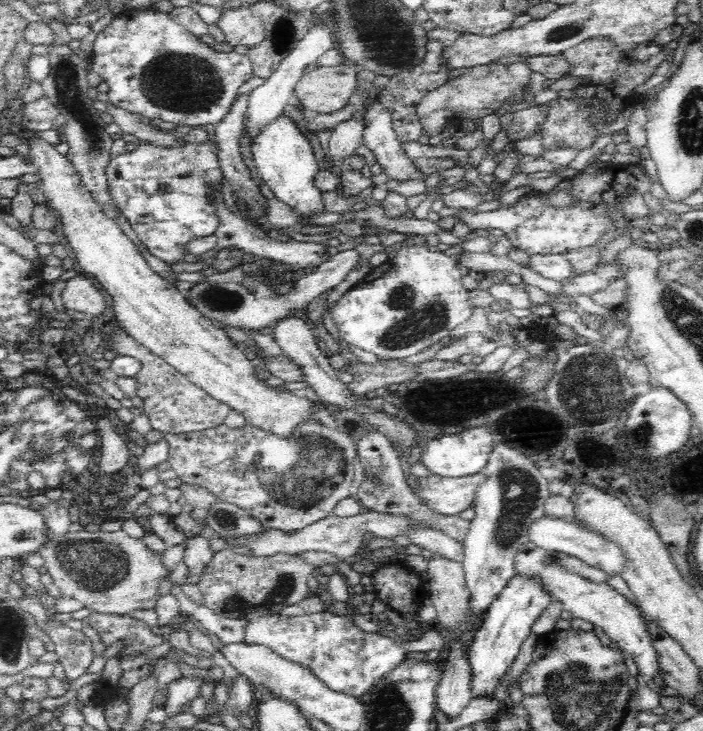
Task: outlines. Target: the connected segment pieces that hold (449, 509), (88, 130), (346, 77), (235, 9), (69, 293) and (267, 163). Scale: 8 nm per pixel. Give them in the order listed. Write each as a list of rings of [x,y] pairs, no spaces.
[[[483,474],[446,478],[438,475],[419,477],[413,494],[431,512],[441,516],[458,515],[473,503],[473,492],[481,483]]]
[[[51,43],[45,52],[45,56],[50,62],[50,73],[41,83],[45,96],[56,106],[59,114],[66,119],[66,124],[60,129],[70,146],[66,157],[78,169],[78,173],[82,175],[82,183],[93,195],[93,198],[103,206],[105,214],[116,220],[117,216],[122,214],[108,195],[104,176],[105,166],[111,159],[110,150],[114,139],[105,132],[107,125],[88,98],[87,75],[89,73],[85,70],[85,63],[83,60],[73,57],[72,50],[66,44]]]
[[[345,62],[338,66],[319,66],[308,74],[303,74],[296,84],[294,93],[302,106],[317,114],[332,114],[348,105],[348,100],[357,91],[358,72],[360,68]]]
[[[233,5],[224,8],[217,25],[230,46],[248,46],[252,48],[265,38],[263,22],[253,15],[247,5]]]
[[[81,273],[66,281],[61,295],[68,310],[84,313],[91,318],[102,314],[106,307],[104,292],[94,285],[90,276]]]
[[[280,115],[272,122],[264,124],[260,132],[251,138],[251,150],[261,180],[268,185],[278,201],[292,206],[299,214],[324,212],[322,192],[313,183],[318,172],[318,160],[314,157],[314,148],[304,132],[298,128],[296,120]]]

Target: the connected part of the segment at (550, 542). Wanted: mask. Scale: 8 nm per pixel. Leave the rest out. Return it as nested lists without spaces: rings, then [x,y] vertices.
[[[548,516],[537,518],[530,523],[527,536],[534,545],[555,555],[566,554],[598,568],[608,575],[619,575],[624,570],[624,553],[618,549],[616,542],[606,541],[604,537],[586,530],[570,519],[557,519]]]

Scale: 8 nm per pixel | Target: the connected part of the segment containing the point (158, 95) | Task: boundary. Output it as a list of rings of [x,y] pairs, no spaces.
[[[152,7],[150,10],[144,10],[144,12],[137,12],[136,10],[130,12],[129,9],[126,9],[118,16],[115,16],[104,30],[97,34],[96,40],[94,40],[93,50],[90,54],[90,63],[92,64],[93,71],[110,86],[110,90],[107,94],[110,98],[110,102],[113,104],[128,110],[128,112],[132,112],[134,115],[140,115],[145,121],[159,118],[162,119],[163,122],[170,122],[179,126],[193,126],[198,129],[200,129],[200,126],[216,126],[220,123],[224,119],[224,116],[230,112],[234,102],[239,98],[240,95],[238,91],[240,87],[244,86],[244,83],[248,82],[250,78],[253,78],[253,65],[247,55],[237,54],[236,51],[226,53],[214,50],[207,43],[203,43],[200,37],[192,35],[191,32],[188,32],[188,30],[173,22],[169,14],[152,9]]]

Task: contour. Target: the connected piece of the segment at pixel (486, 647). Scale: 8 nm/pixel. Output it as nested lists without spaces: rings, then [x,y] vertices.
[[[514,576],[512,581],[508,582],[508,586],[502,590],[499,598],[496,598],[493,606],[488,610],[482,629],[476,632],[474,641],[469,647],[468,657],[475,676],[471,687],[473,696],[494,698],[494,692],[514,662],[520,645],[530,636],[531,626],[551,601],[552,598],[534,581],[526,581],[522,577]]]

